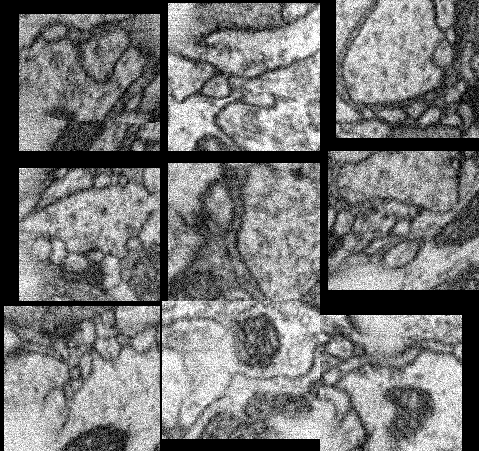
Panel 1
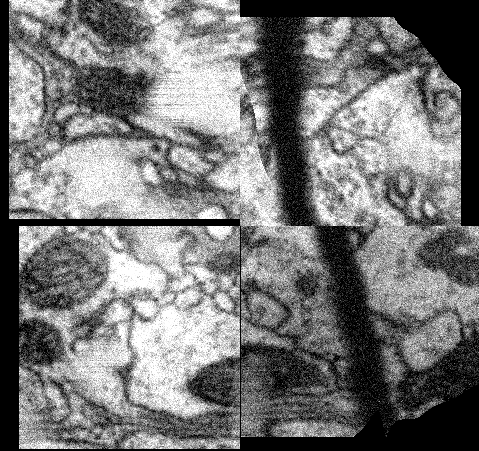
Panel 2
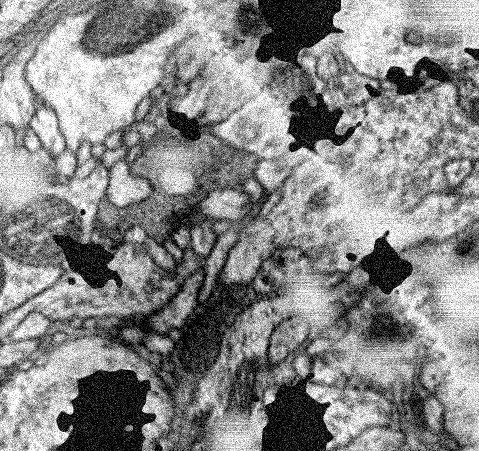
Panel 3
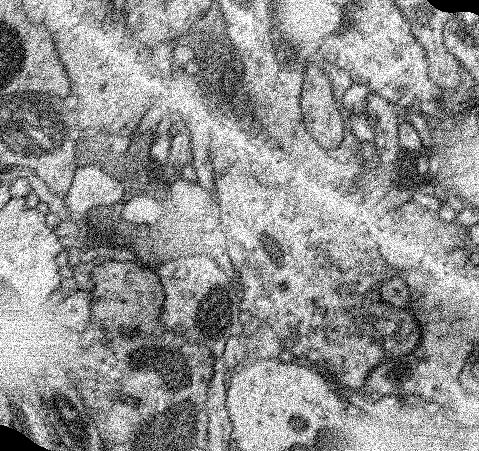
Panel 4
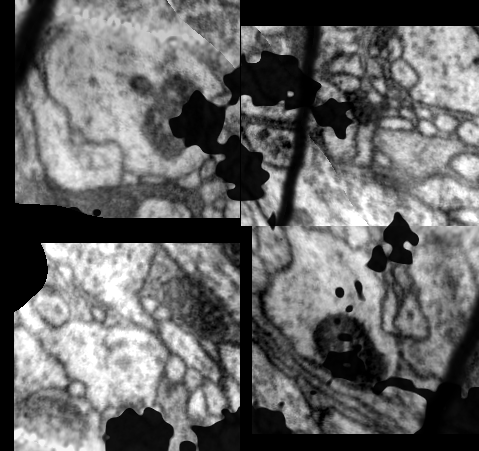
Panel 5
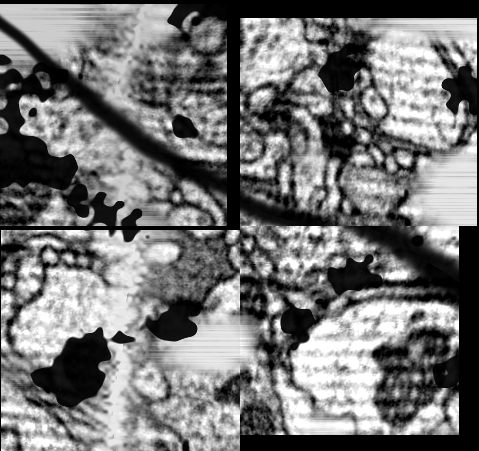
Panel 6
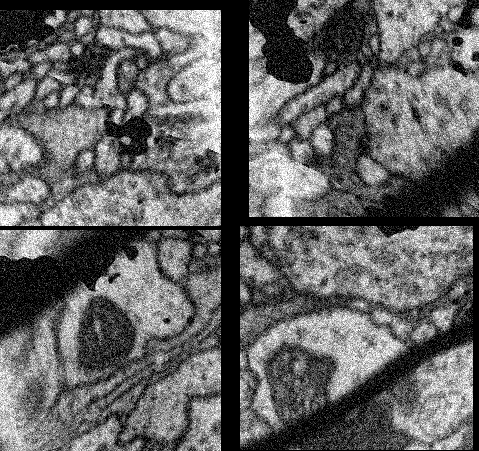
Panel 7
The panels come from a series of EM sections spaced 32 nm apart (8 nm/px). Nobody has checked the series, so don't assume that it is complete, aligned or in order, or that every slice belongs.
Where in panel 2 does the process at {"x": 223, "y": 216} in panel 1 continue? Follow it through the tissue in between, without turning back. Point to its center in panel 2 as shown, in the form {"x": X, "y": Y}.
{"x": 32, "y": 28}

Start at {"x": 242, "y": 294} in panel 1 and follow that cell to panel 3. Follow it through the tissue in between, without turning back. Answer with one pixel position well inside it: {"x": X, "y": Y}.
{"x": 159, "y": 344}

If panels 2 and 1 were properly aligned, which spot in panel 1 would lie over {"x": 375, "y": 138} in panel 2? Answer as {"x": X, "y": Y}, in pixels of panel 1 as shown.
{"x": 181, "y": 97}

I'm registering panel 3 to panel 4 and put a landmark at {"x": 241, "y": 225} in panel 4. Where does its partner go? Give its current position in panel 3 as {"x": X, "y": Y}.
{"x": 293, "y": 203}

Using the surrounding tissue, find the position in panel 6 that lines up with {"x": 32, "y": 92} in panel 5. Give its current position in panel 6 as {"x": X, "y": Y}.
{"x": 279, "y": 383}

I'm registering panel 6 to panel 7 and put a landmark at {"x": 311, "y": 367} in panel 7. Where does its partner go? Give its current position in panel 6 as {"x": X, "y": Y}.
{"x": 402, "y": 350}

